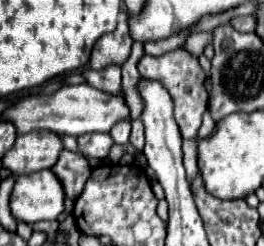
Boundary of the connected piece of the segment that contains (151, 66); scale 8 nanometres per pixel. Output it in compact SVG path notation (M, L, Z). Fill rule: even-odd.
M175 49L163 55L145 55L139 65L137 65L139 73L143 79L157 79L161 81L161 85L165 85L165 89L169 91L169 95L173 97L173 115L175 121L179 125L181 137L183 139L197 139L197 131L201 127L201 117L207 111L207 91L205 91L205 71L201 69L199 61L195 55L191 55L185 49Z

